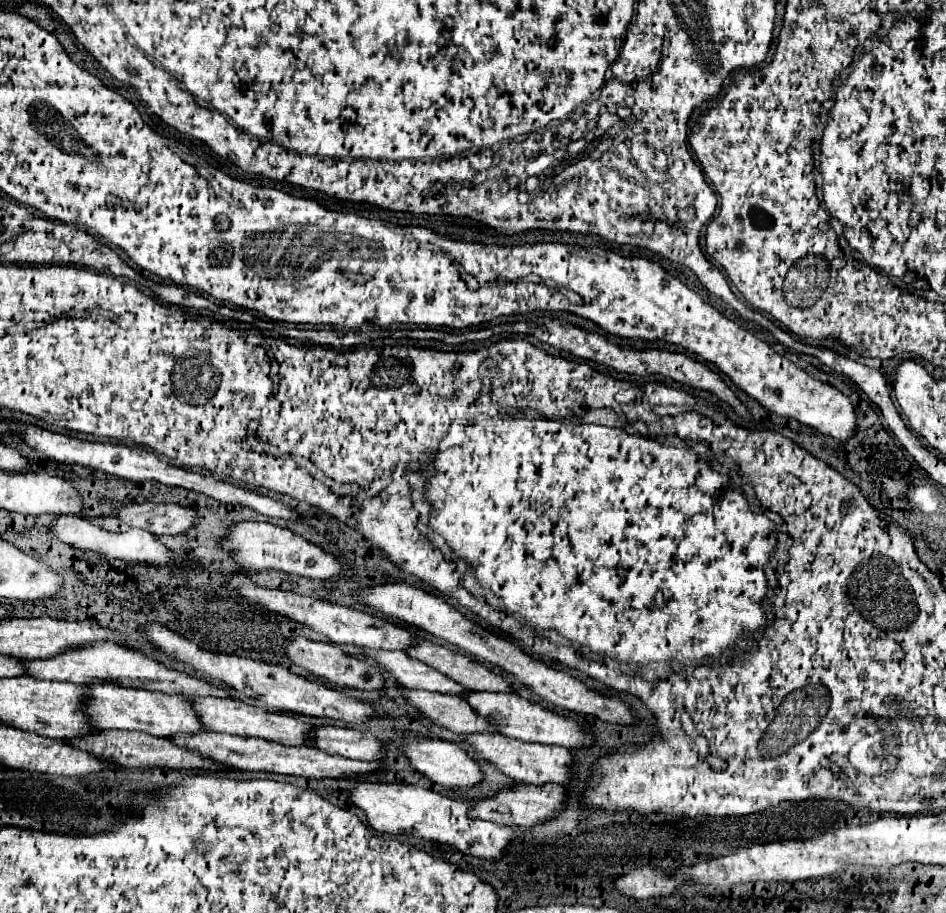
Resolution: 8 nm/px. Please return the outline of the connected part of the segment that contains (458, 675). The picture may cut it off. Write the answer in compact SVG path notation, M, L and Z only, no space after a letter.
M417 640L417 644L409 646L405 652L411 658L415 658L427 666L433 666L433 670L459 682L467 690L513 692L513 688L509 688L509 684L501 676L489 672L483 664L471 660L469 656L451 652L449 648L445 648L441 644L433 644L431 640Z

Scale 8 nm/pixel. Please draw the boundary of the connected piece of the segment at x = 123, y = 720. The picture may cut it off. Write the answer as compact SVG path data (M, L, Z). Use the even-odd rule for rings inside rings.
M91 684L91 698L87 698L87 718L91 718L91 726L99 726L101 730L117 728L117 730L139 730L151 736L173 736L177 732L197 734L203 732L203 726L193 710L193 706L183 696L149 692L149 690L127 690L115 684Z

